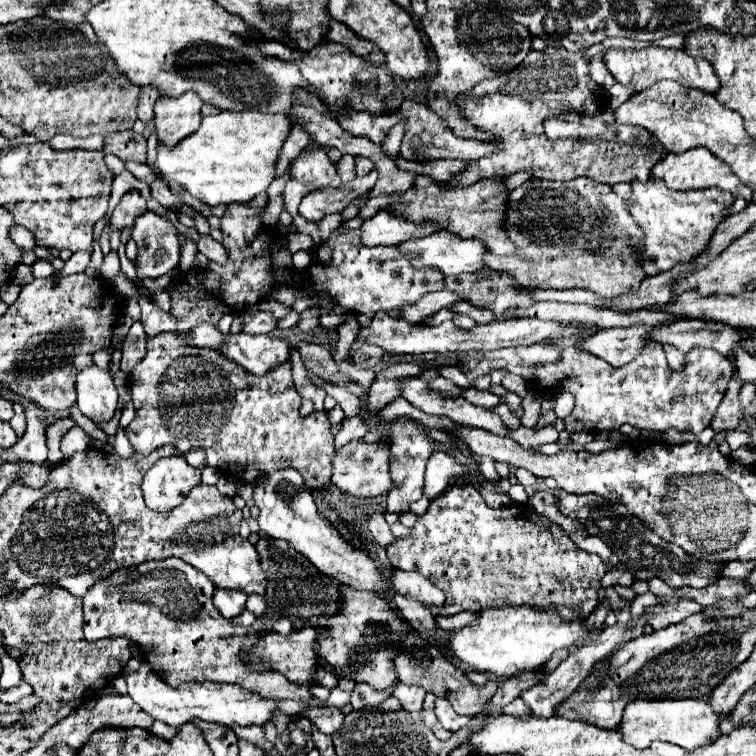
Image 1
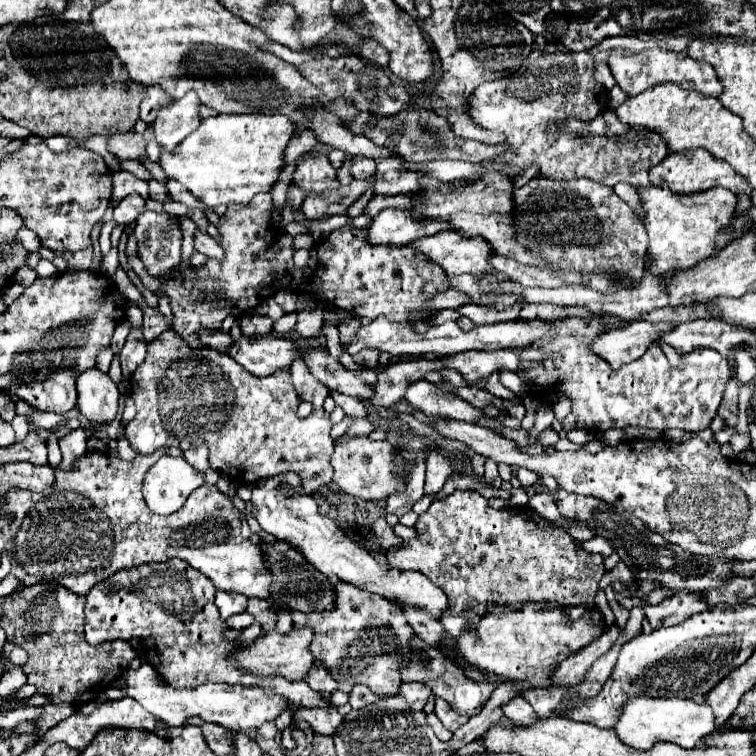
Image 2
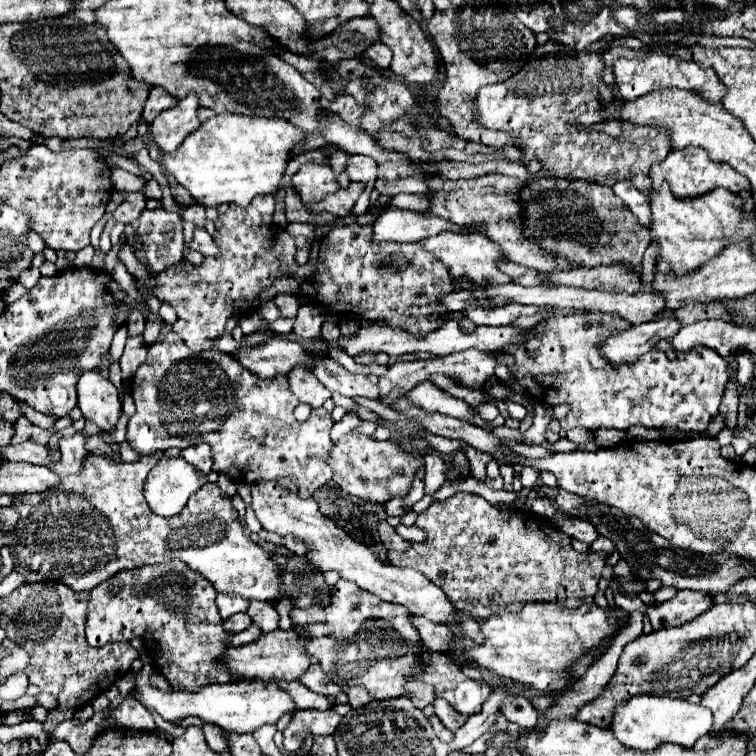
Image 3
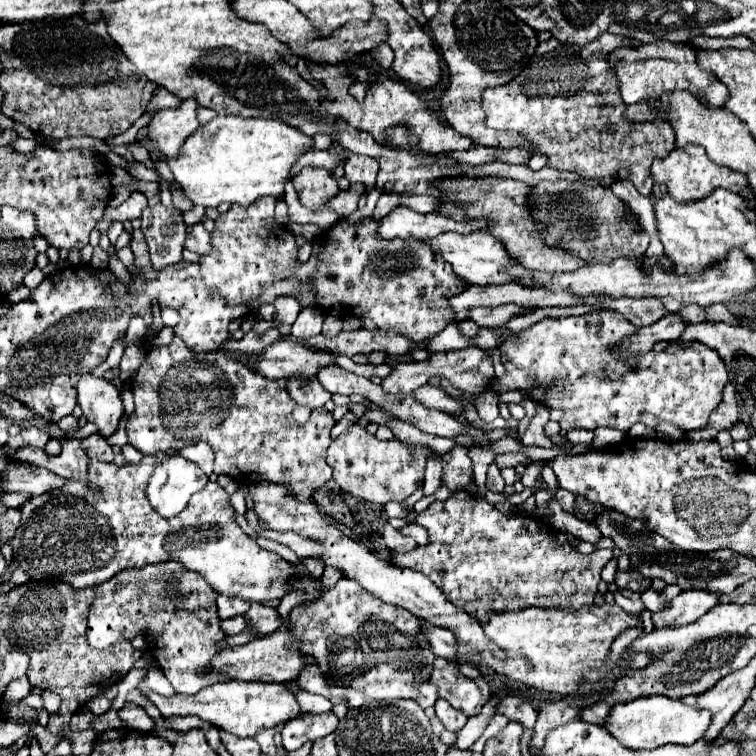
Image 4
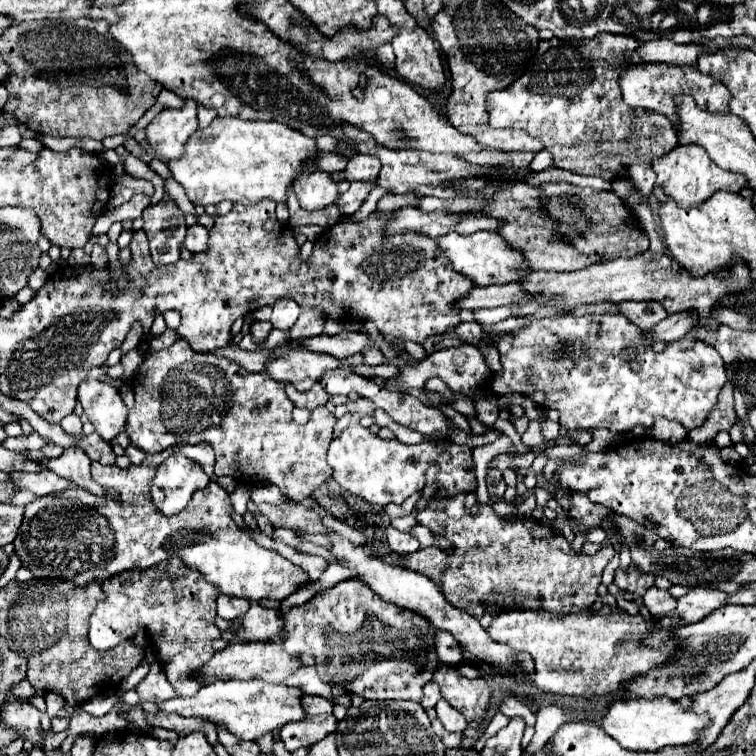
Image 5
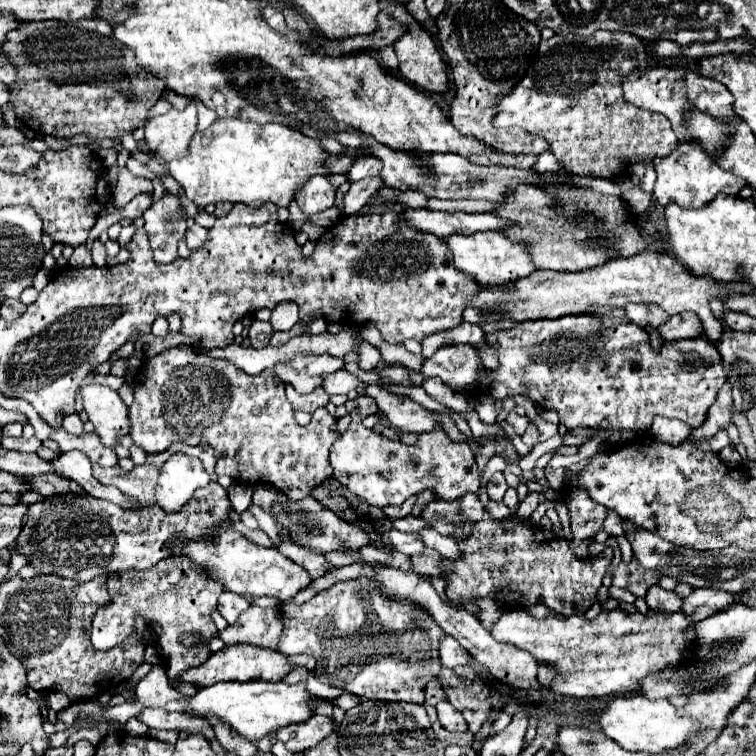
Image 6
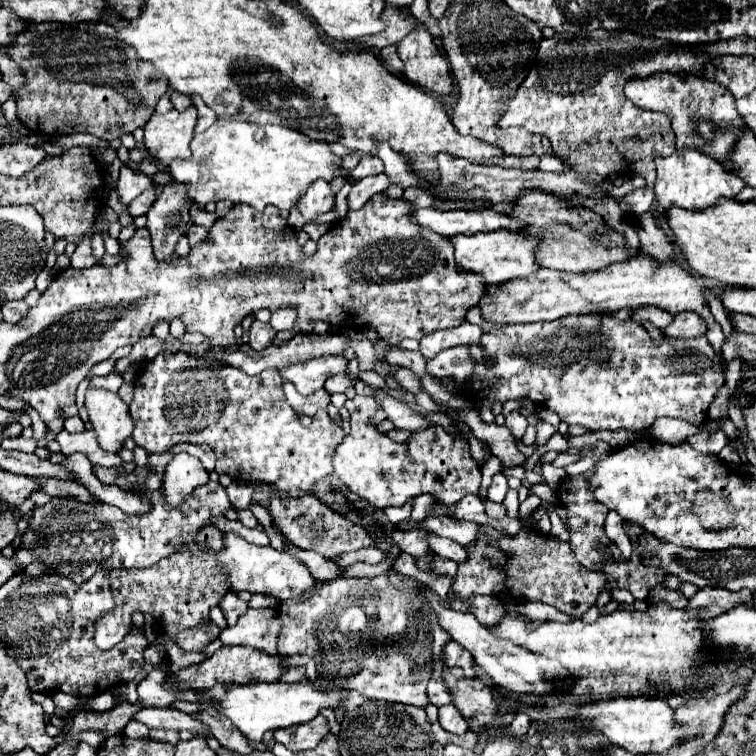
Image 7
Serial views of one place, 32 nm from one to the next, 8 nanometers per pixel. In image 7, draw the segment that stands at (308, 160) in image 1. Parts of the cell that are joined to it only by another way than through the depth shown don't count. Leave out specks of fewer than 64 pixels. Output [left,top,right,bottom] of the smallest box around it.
[298,180,334,222]

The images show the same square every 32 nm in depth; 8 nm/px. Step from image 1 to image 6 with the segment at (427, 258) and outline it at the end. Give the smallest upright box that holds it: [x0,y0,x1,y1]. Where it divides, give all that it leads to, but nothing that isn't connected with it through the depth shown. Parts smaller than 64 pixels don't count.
[444,230,536,286]

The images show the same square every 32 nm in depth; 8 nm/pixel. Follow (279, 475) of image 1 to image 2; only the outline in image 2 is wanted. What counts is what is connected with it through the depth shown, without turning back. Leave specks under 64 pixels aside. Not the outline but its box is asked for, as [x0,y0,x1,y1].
[252,474,448,620]

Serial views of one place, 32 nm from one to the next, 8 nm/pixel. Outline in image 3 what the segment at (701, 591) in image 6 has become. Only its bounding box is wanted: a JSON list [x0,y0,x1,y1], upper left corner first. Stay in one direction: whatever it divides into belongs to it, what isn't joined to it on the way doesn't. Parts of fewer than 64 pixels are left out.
[646,590,714,628]

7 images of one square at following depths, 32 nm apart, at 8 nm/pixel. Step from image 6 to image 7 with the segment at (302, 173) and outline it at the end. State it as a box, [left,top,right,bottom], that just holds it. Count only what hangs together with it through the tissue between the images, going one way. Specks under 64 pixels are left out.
[168,118,354,210]

